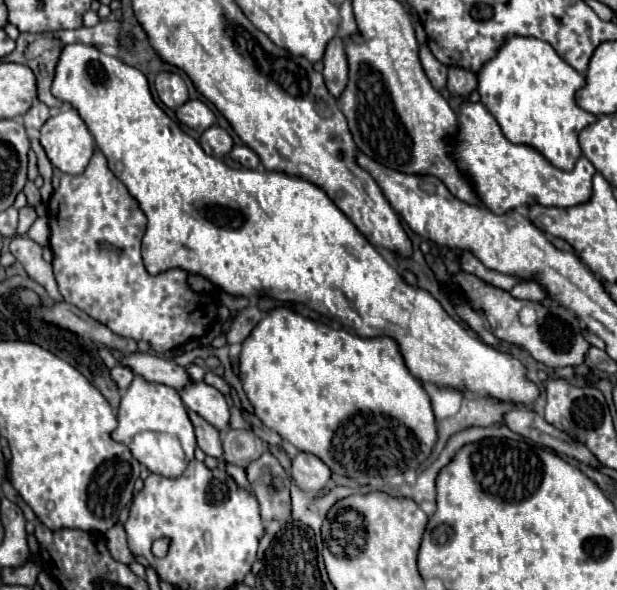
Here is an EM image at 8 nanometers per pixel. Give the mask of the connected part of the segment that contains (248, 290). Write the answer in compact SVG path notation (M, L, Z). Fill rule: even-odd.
M68 44L68 46L64 46L64 50L60 54L60 62L56 66L56 76L54 76L54 82L52 82L52 94L56 98L60 98L62 102L72 104L80 112L82 120L86 122L88 130L92 132L92 136L96 140L96 146L106 156L108 168L116 174L116 178L120 178L124 182L124 186L128 188L130 196L138 202L140 210L146 214L148 224L146 224L146 232L144 232L144 238L142 238L142 256L144 256L144 266L146 266L148 274L156 276L156 274L180 268L180 270L184 270L188 274L196 274L196 276L206 278L208 282L212 282L214 286L222 288L230 296L248 296L248 298L252 298L252 296L254 298L270 296L270 298L280 300L280 302L302 302L304 306L308 306L308 308L312 308L312 310L316 310L316 312L320 312L320 314L324 314L324 316L328 316L332 320L340 320L346 328L354 330L362 338L376 338L376 336L394 338L398 348L400 348L400 352L402 352L402 356L404 356L404 362L406 362L408 370L418 380L430 380L440 388L468 390L468 392L478 394L478 396L492 396L496 400L510 400L514 404L532 404L538 398L540 388L528 378L526 368L516 358L512 358L508 354L502 354L502 352L494 350L492 346L486 346L484 342L480 342L478 338L468 334L458 322L454 322L444 312L444 308L440 306L440 302L432 294L428 294L426 290L408 286L398 276L398 272L378 254L378 250L356 230L356 226L346 218L346 214L340 212L340 208L326 196L326 192L322 188L318 188L316 184L312 184L312 182L300 178L300 176L290 176L286 172L276 172L276 170L274 172L270 172L270 170L264 170L264 172L258 172L258 170L234 170L234 168L226 166L222 160L204 154L200 144L192 136L182 132L178 128L178 124L174 120L170 120L168 114L154 102L154 98L150 94L148 80L140 70L136 70L136 68L132 68L132 66L128 66L128 64L124 64L124 62L112 58L112 56L106 56L104 52L96 50L94 46Z

